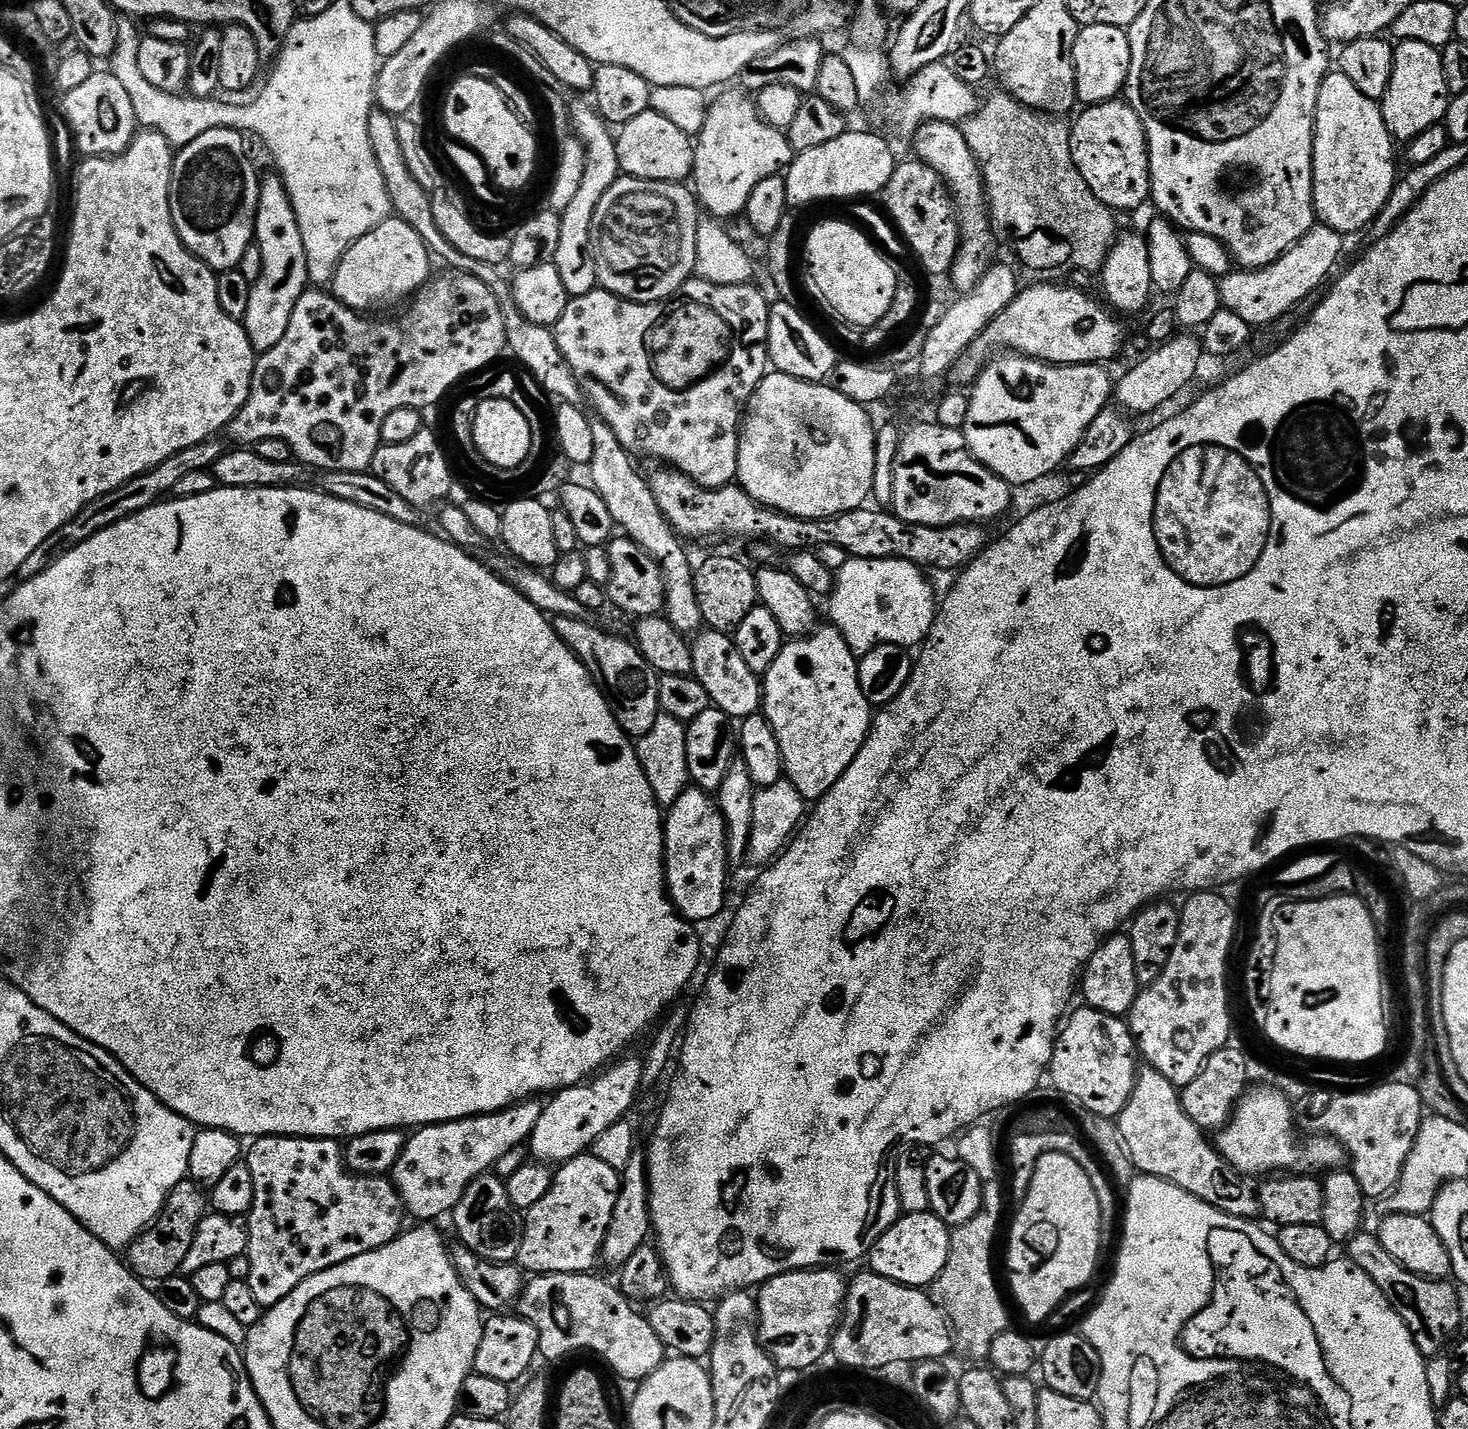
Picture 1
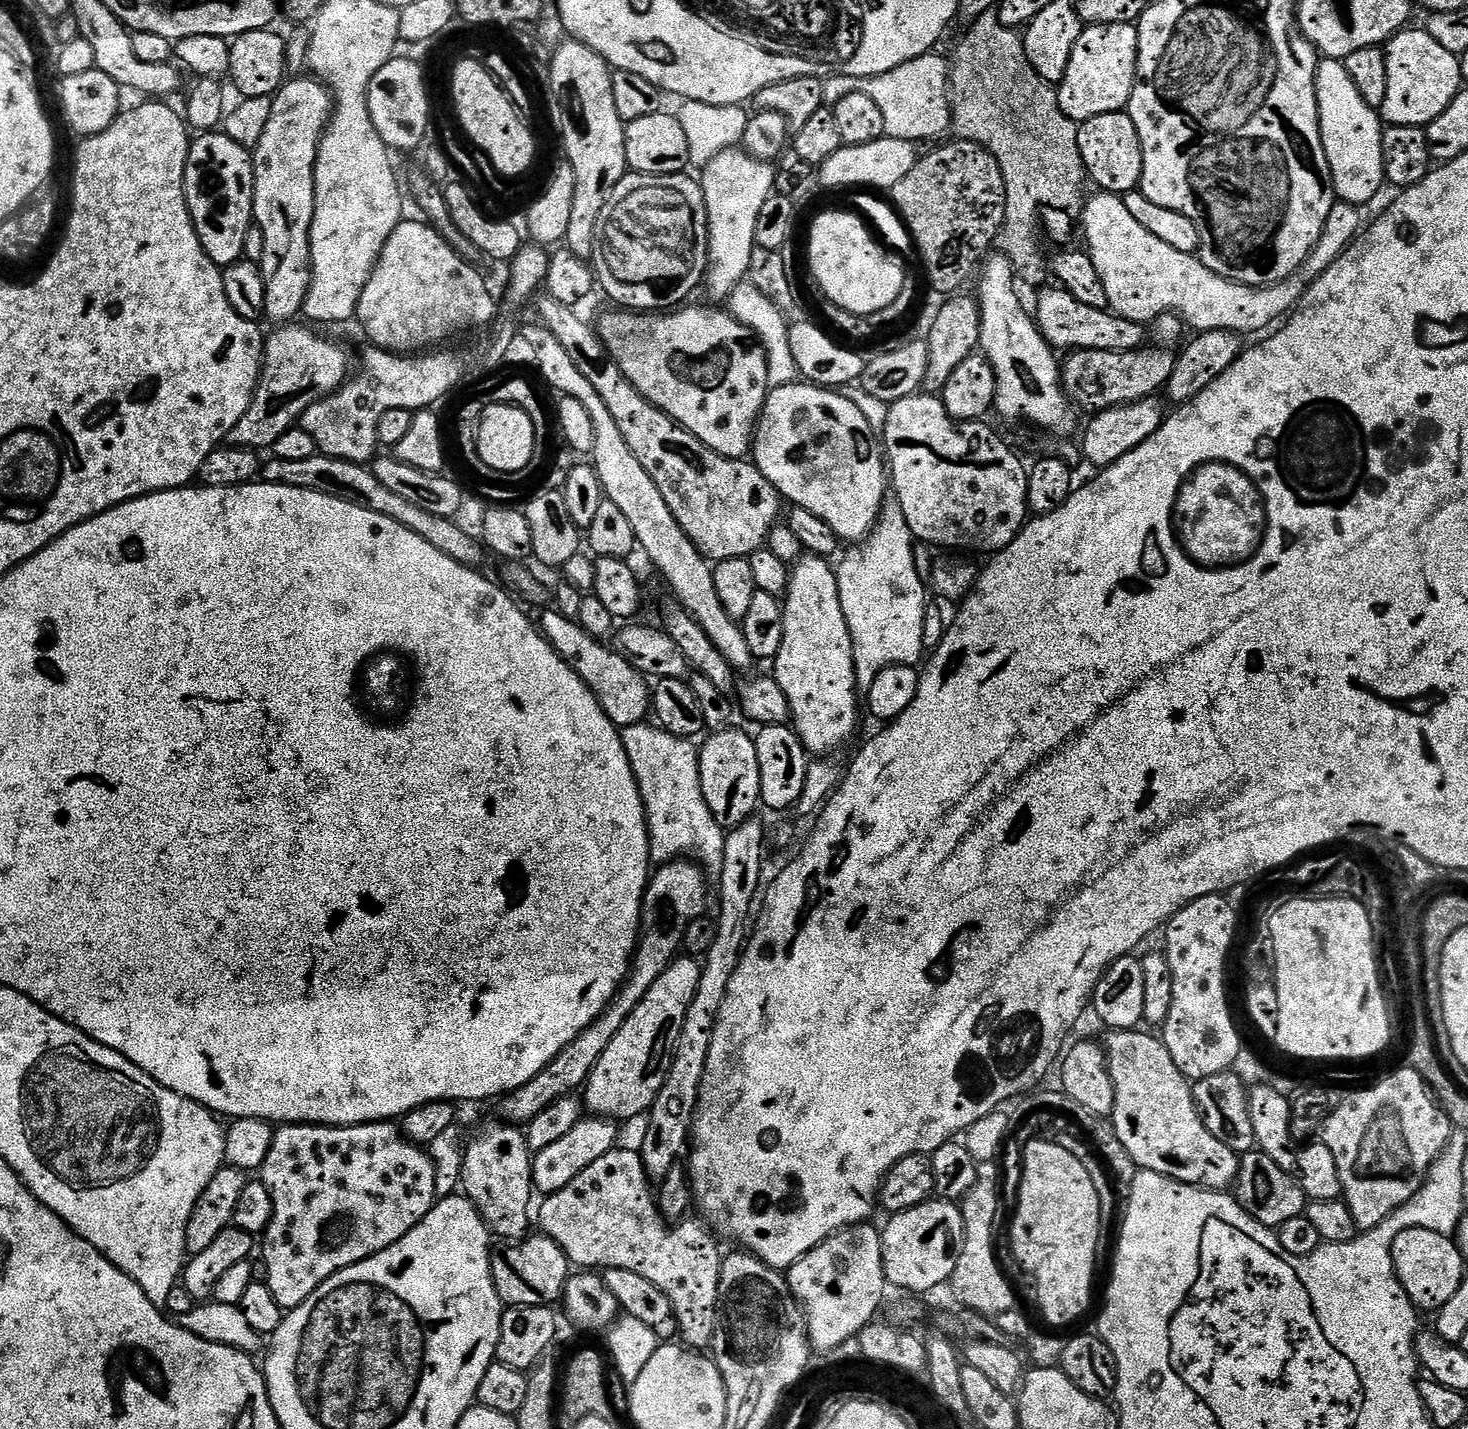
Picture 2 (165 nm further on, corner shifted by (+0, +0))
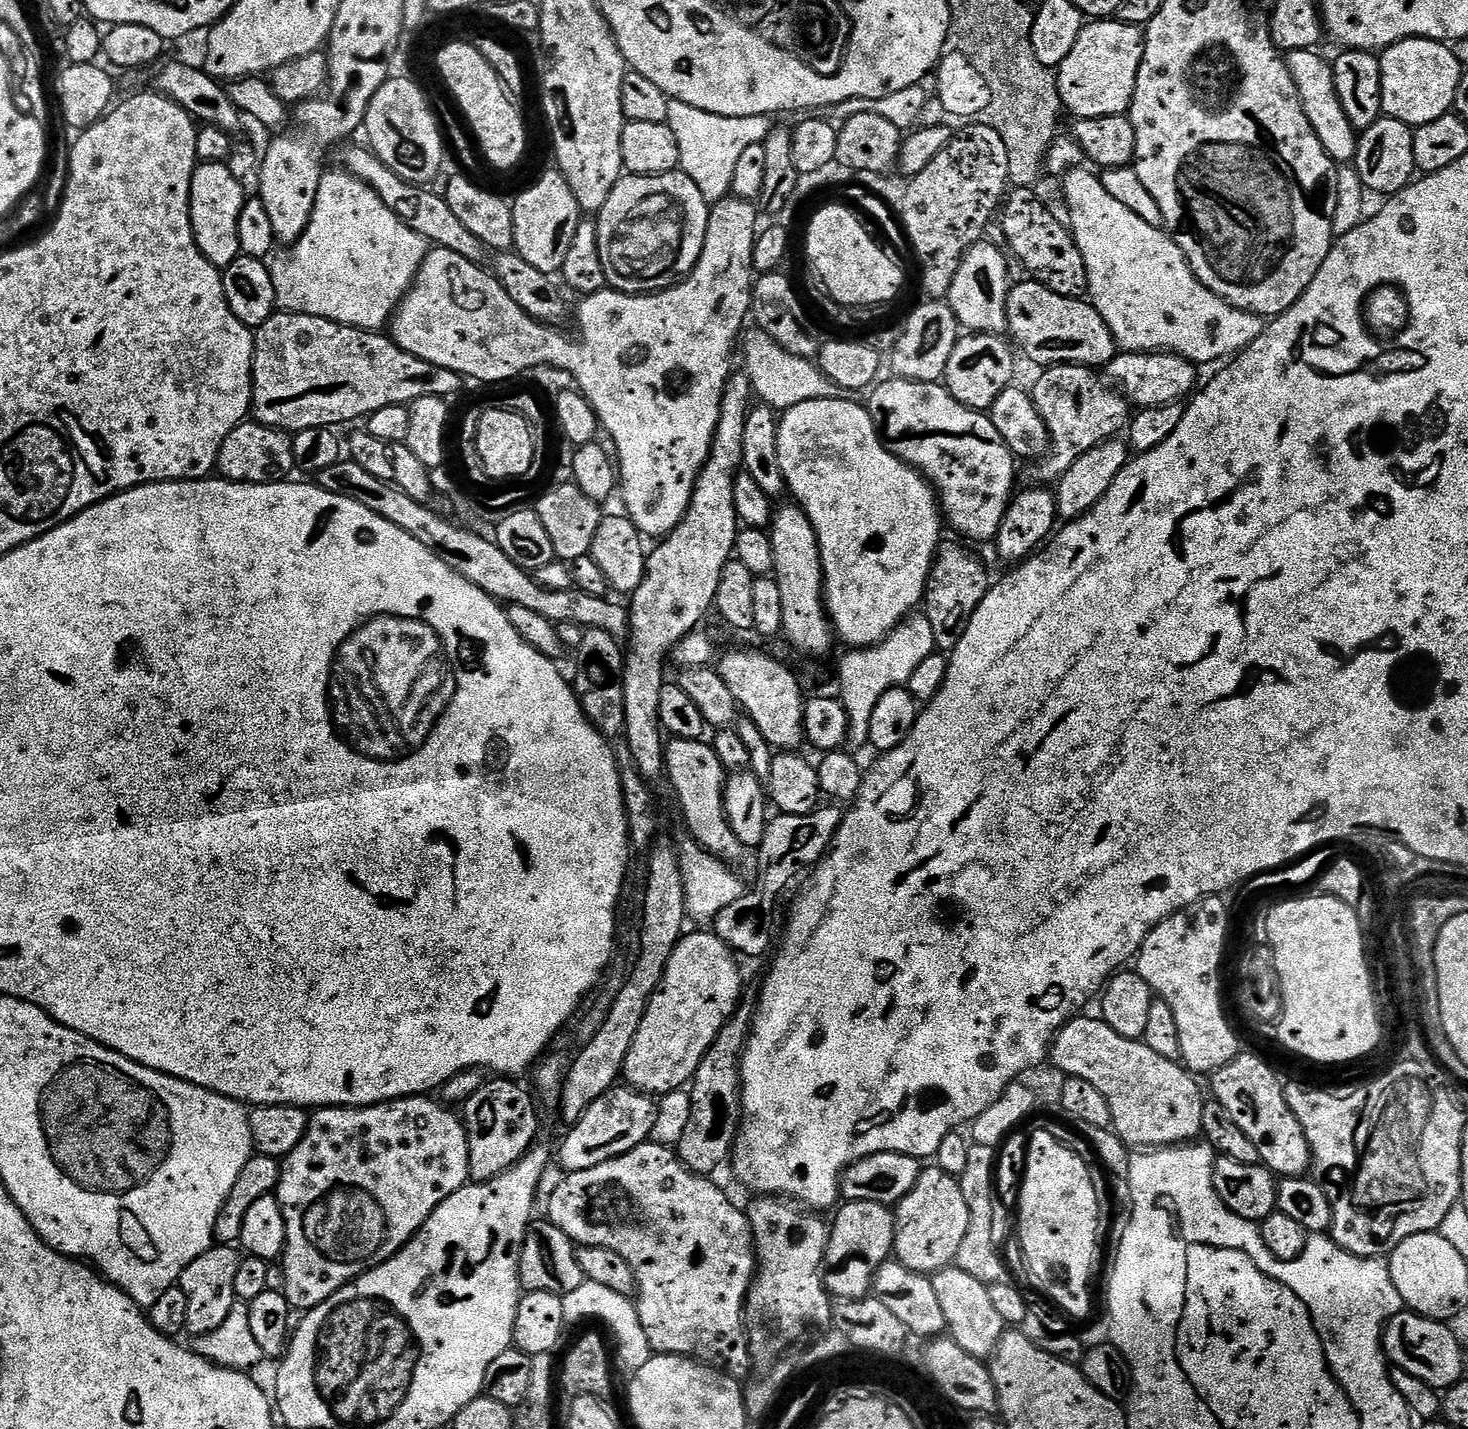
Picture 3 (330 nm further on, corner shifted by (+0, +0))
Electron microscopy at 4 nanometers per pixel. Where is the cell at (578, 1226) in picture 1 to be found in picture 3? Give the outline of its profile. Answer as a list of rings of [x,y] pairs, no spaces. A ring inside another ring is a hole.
[[[654,1143],[640,1144],[630,1150],[625,1156],[602,1162],[602,1166],[590,1166],[590,1170],[569,1172],[563,1177],[565,1180],[552,1192],[548,1200],[547,1219],[552,1221],[554,1227],[567,1234],[572,1243],[577,1246],[606,1246],[606,1250],[614,1250],[614,1254],[622,1254],[626,1262],[630,1262],[630,1270],[634,1270],[636,1290],[634,1303],[637,1311],[642,1315],[642,1327],[646,1330],[646,1337],[652,1347],[653,1353],[665,1356],[687,1356],[689,1360],[699,1360],[710,1368],[716,1368],[728,1376],[744,1378],[748,1371],[754,1368],[751,1350],[748,1348],[748,1338],[745,1331],[745,1301],[748,1290],[752,1285],[753,1277],[757,1273],[757,1259],[753,1251],[751,1227],[745,1216],[745,1209],[736,1205],[718,1185],[715,1179],[707,1176],[698,1176],[693,1173],[679,1159],[671,1147]]]

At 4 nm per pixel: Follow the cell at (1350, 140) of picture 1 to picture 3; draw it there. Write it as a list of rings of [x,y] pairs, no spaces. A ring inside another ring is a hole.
[[[1297,48],[1295,52],[1287,53],[1286,63],[1294,78],[1294,86],[1300,92],[1306,118],[1310,126],[1314,126],[1328,157],[1337,162],[1352,162],[1356,159],[1358,132],[1352,127],[1346,110],[1342,110],[1332,77],[1332,64],[1324,61],[1318,53],[1316,50]]]

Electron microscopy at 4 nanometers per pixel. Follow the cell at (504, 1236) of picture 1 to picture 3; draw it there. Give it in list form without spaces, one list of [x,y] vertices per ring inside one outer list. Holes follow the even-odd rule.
[[[492,1078],[462,1106],[464,1128],[468,1131],[470,1154],[469,1177],[476,1182],[487,1182],[510,1170],[537,1143],[536,1131],[540,1120],[532,1105],[532,1096],[512,1078]]]

